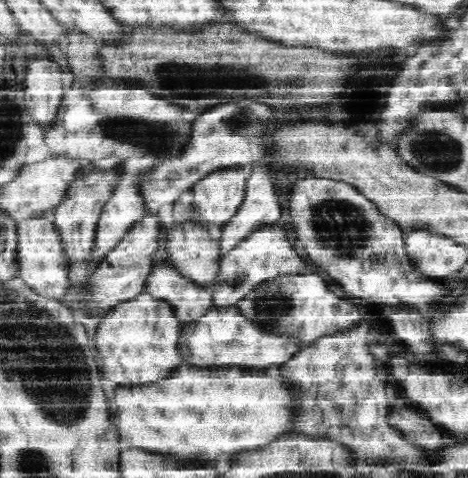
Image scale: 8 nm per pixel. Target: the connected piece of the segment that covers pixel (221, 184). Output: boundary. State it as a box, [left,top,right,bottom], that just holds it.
[192,166,252,223]

